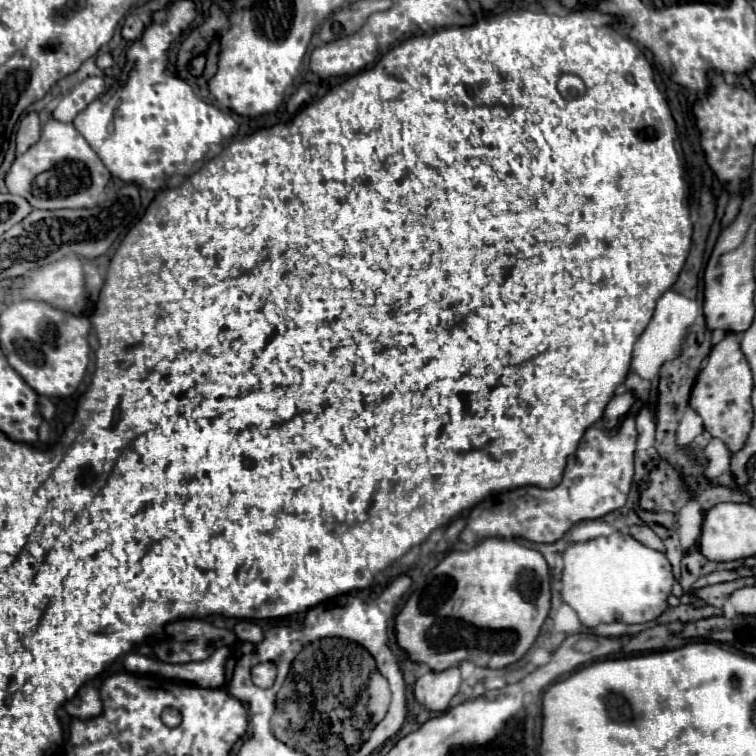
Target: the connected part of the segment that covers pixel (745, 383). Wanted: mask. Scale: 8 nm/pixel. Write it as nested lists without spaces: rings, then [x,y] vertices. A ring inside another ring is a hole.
[[[728,331],[726,337],[712,347],[708,363],[700,371],[696,387],[692,389],[690,405],[702,415],[704,429],[712,437],[720,437],[732,453],[744,447],[752,429],[752,389],[752,371],[744,359],[744,353],[740,351],[740,337],[738,333]]]

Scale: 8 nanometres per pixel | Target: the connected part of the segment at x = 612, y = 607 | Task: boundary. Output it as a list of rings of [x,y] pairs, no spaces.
[[[620,531],[586,543],[568,545],[564,551],[560,595],[562,601],[578,613],[582,625],[590,629],[612,621],[646,623],[658,619],[668,609],[672,585],[674,575],[666,553],[644,547]]]

